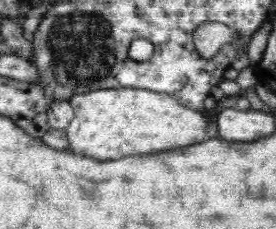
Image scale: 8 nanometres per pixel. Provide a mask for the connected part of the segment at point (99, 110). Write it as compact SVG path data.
M123 87L117 89L97 89L91 93L77 93L70 99L74 117L66 128L69 150L85 157L97 157L99 161L113 157L127 157L135 153L157 153L165 149L187 147L197 141L205 141L207 116L199 110L181 105L176 98L163 92L143 88Z

